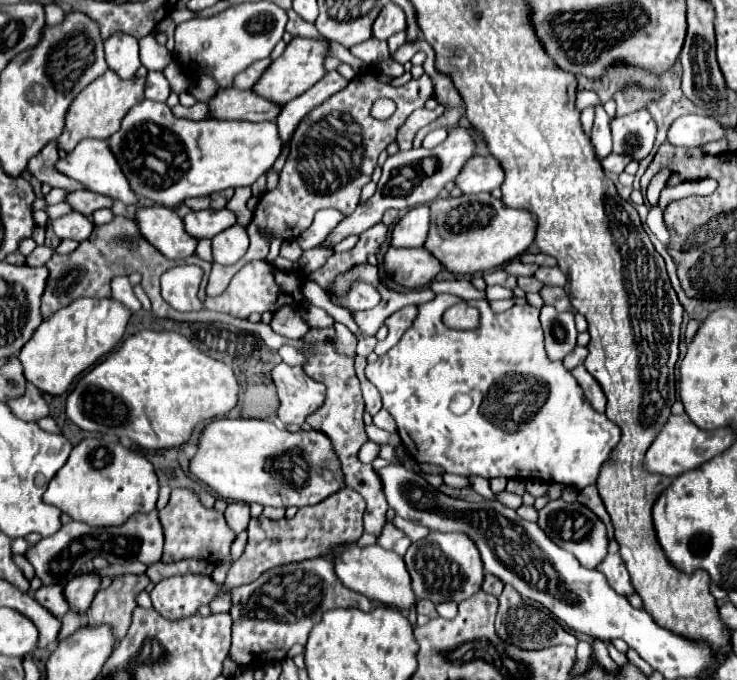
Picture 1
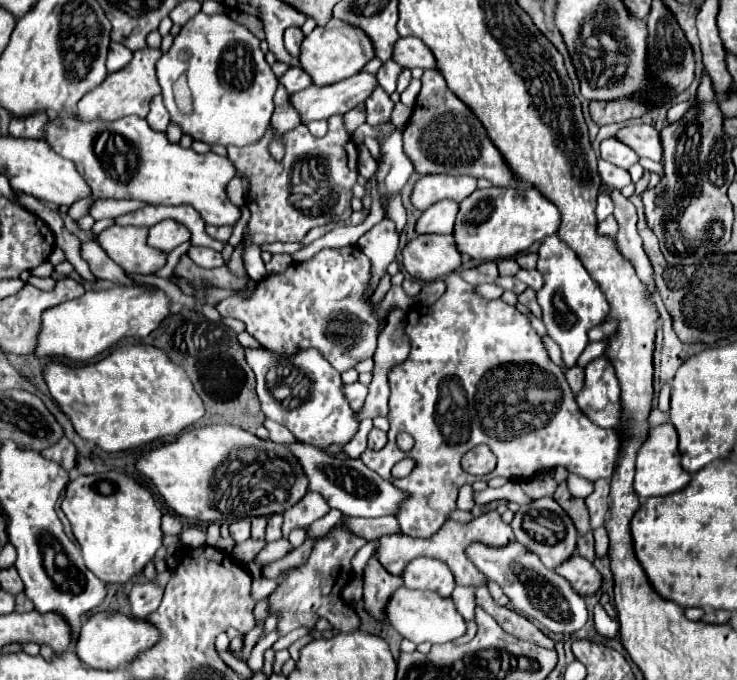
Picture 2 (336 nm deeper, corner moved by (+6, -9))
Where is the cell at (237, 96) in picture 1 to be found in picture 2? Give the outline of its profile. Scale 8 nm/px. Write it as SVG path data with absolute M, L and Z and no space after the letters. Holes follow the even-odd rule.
M359 72L329 86L309 86L291 96L291 104L301 114L301 122L309 124L313 120L327 120L333 114L345 114L365 102L373 88L377 88L375 74Z

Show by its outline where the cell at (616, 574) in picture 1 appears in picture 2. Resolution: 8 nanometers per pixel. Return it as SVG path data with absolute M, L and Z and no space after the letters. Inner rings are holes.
M573 554L565 564L557 566L555 572L563 576L573 586L573 590L581 596L597 594L601 590L601 576L597 568L579 554Z

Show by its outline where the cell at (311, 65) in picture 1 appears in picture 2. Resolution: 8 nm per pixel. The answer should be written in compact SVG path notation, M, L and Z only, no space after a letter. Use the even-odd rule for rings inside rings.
M331 18L329 24L317 26L301 44L301 68L313 78L313 84L317 86L327 86L335 84L339 80L345 80L357 72L363 70L363 66L375 56L373 52L373 42L361 28L353 28L353 24L345 24L343 20Z

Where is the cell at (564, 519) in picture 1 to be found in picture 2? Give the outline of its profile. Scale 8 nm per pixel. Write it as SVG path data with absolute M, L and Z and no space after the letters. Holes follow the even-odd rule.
M551 496L537 498L537 500L531 500L529 504L523 504L515 512L511 528L515 532L515 540L519 544L523 544L525 548L529 548L533 554L537 554L541 558L541 562L545 564L545 568L549 568L549 570L555 570L559 564L569 560L569 556L575 552L575 544L577 544L577 536L579 536L571 518Z

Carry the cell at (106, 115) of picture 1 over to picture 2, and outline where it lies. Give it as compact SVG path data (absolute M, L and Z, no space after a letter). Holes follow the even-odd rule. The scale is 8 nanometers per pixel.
M143 48L133 54L133 60L119 72L107 74L105 82L87 92L77 104L77 114L81 120L117 120L129 114L145 118L149 112L149 102L153 96L161 94L161 86L155 76L155 64L161 58L161 50Z

